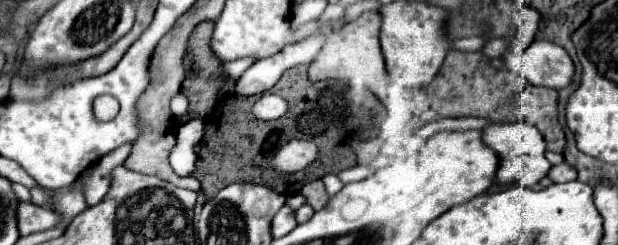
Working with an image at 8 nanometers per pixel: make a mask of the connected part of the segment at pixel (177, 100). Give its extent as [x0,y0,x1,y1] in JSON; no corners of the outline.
[171,92,189,116]

